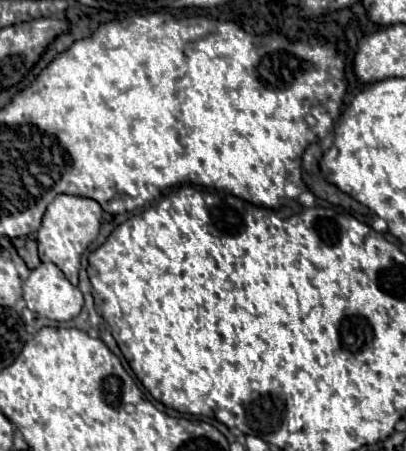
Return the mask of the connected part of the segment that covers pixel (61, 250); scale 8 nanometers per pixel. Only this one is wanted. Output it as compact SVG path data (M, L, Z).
M57 195L47 207L43 223L37 231L39 257L41 261L52 262L65 273L65 277L77 285L77 275L81 267L83 251L97 239L101 229L101 205L93 199L83 199L75 195Z

